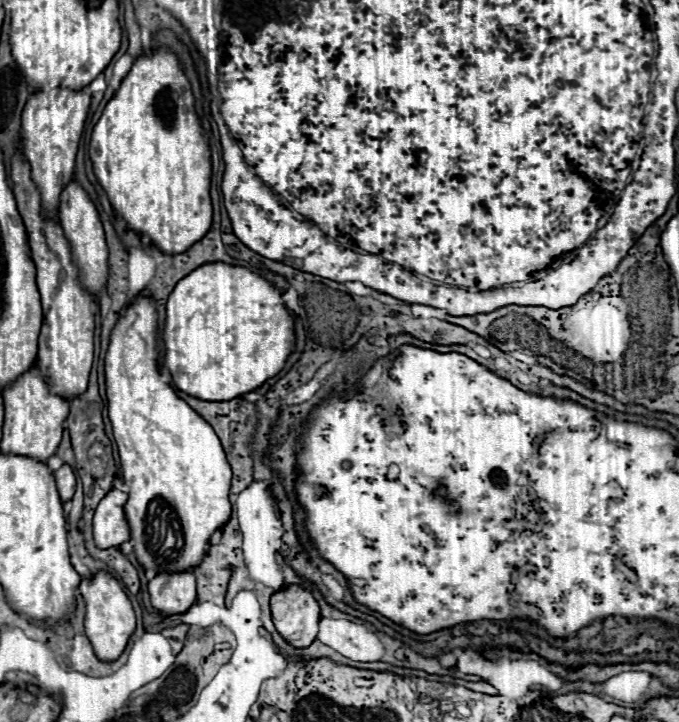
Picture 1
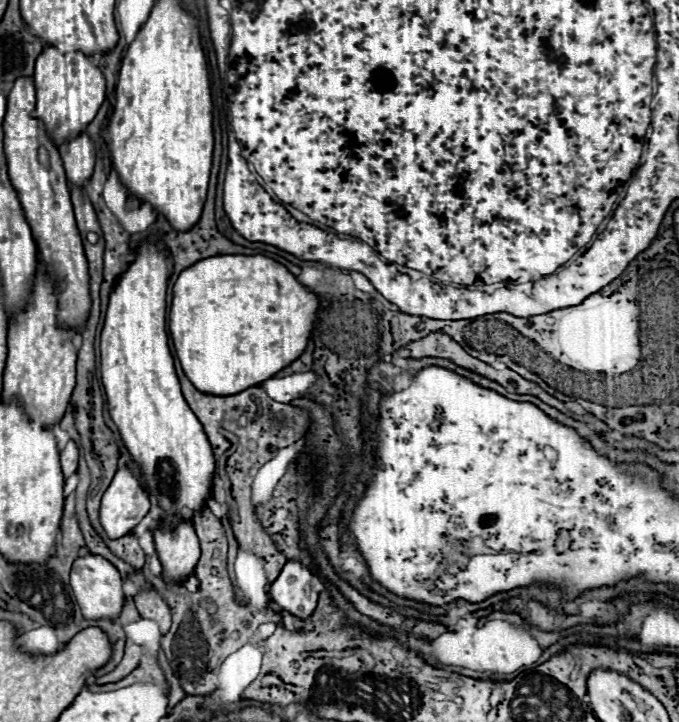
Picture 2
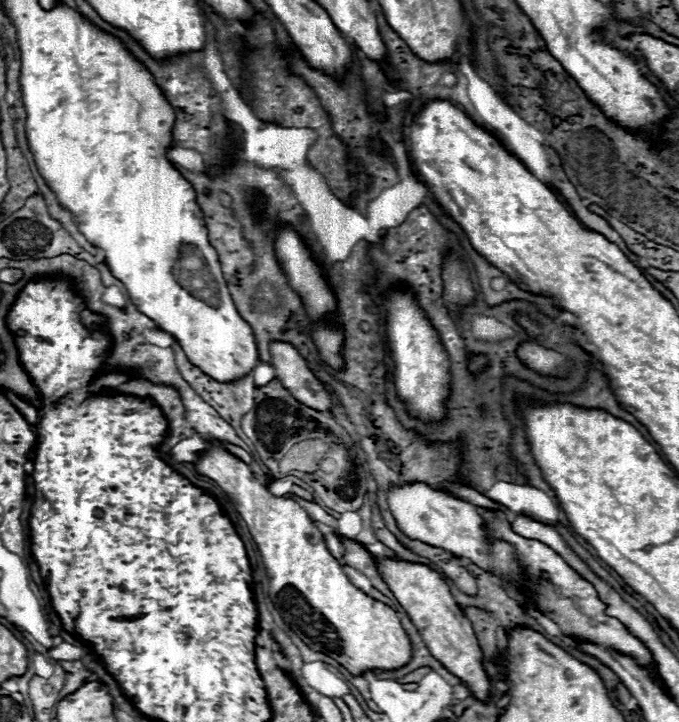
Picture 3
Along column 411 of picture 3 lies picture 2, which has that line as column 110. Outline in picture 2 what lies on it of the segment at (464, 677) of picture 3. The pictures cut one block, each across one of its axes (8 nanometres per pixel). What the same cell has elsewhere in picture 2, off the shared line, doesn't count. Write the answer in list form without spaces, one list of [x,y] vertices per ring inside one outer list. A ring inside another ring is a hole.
[[[86,554],[82,558],[76,558],[70,572],[70,586],[76,594],[76,600],[82,608],[84,618],[98,620],[98,618],[116,618],[124,604],[124,592],[122,592],[122,578],[114,564],[110,564],[106,558],[98,554]]]

